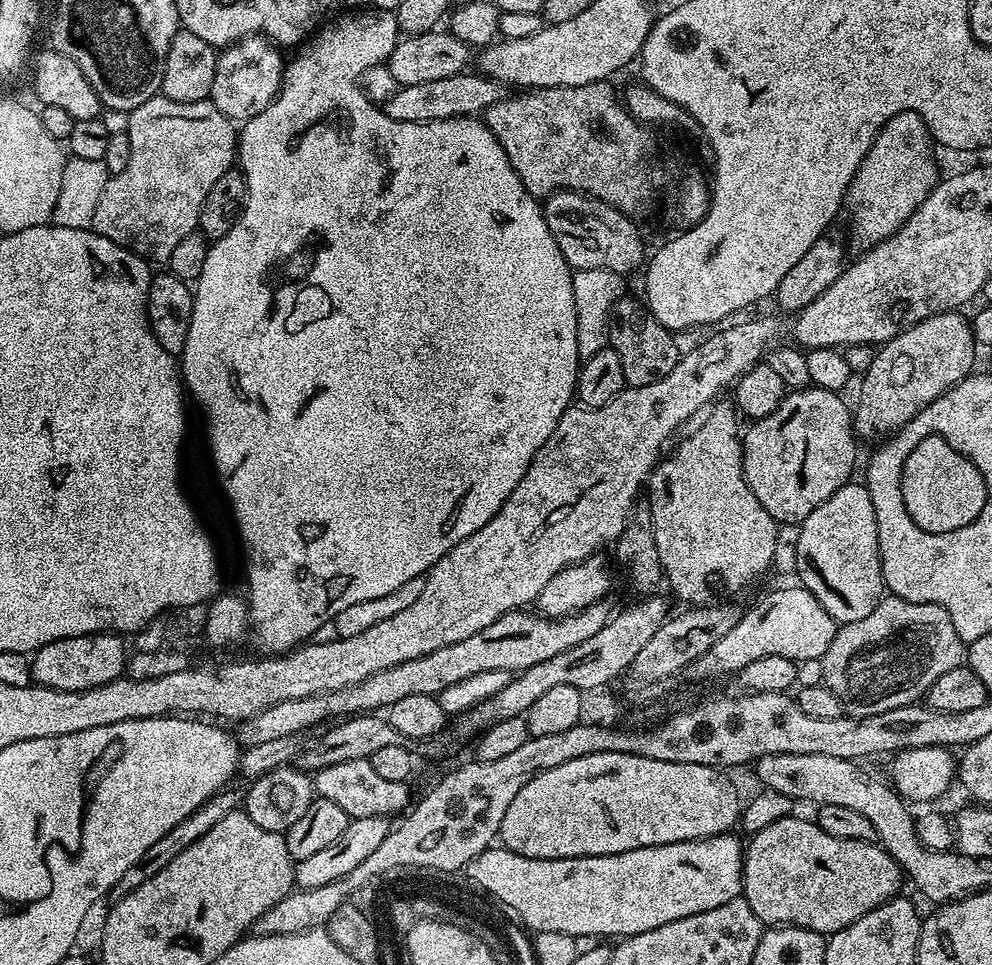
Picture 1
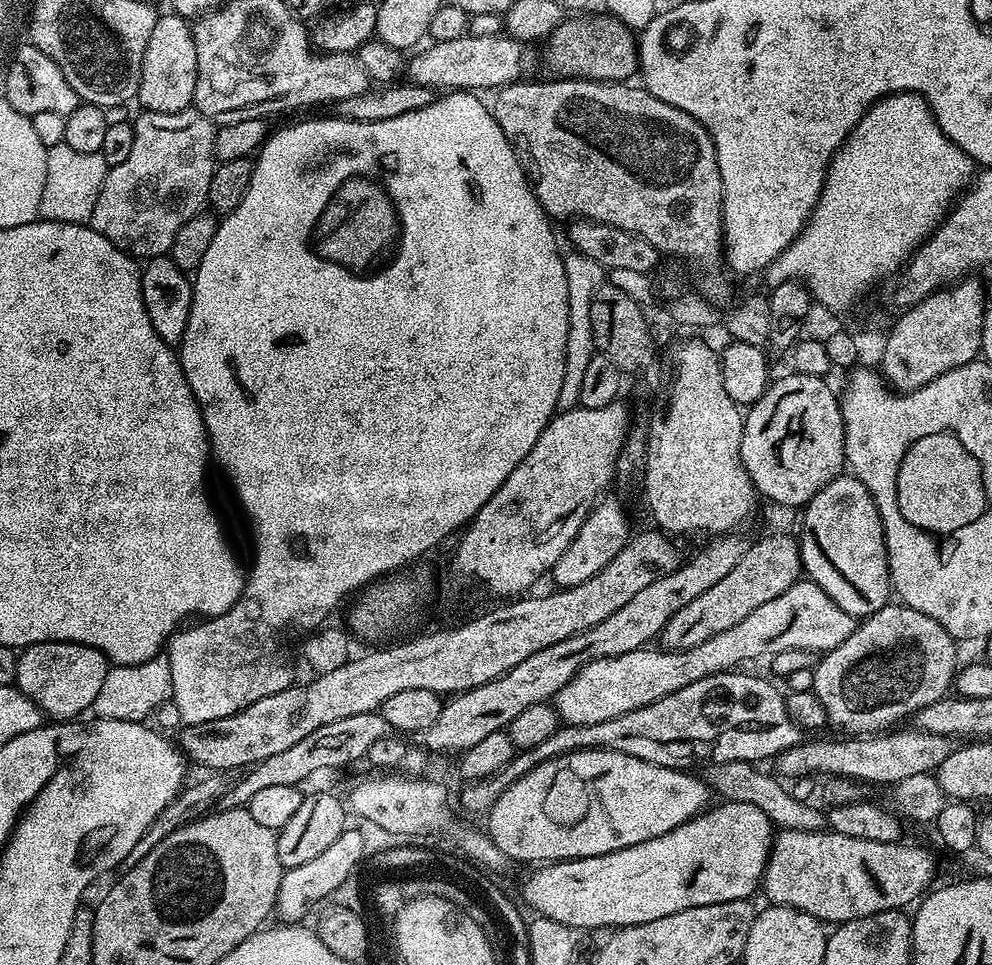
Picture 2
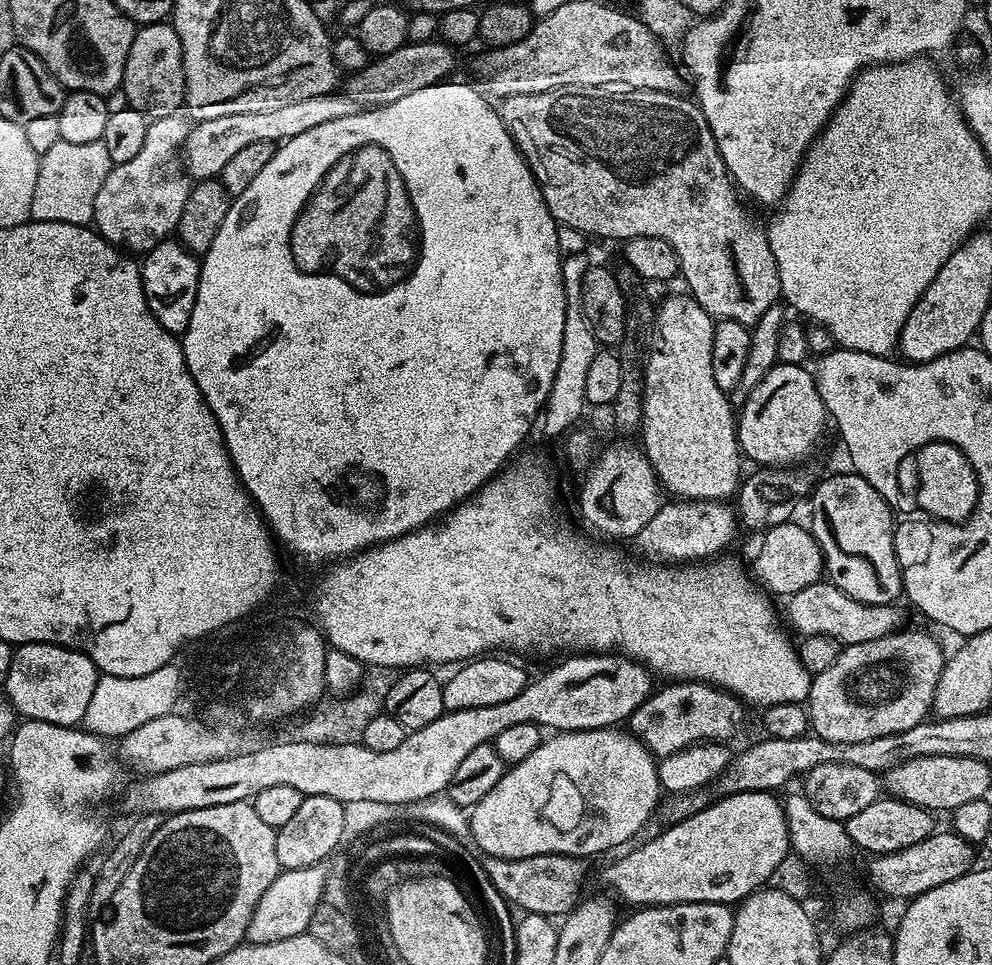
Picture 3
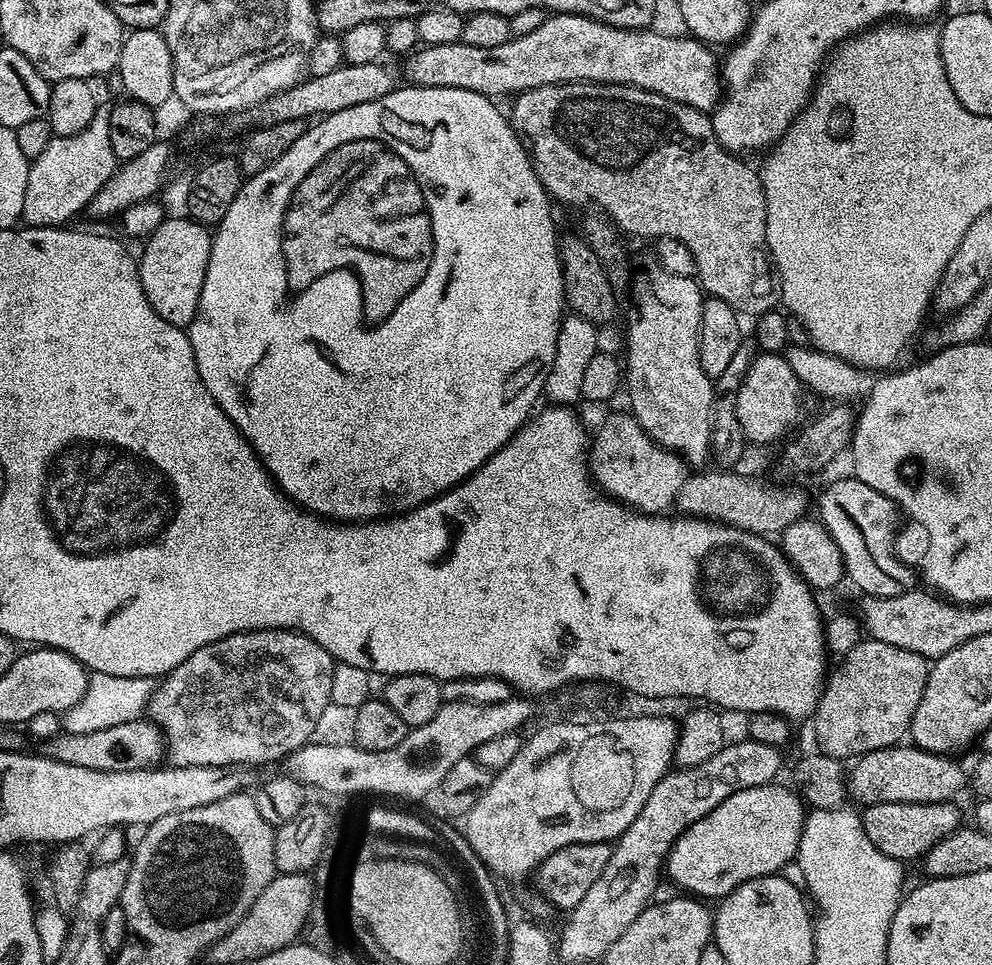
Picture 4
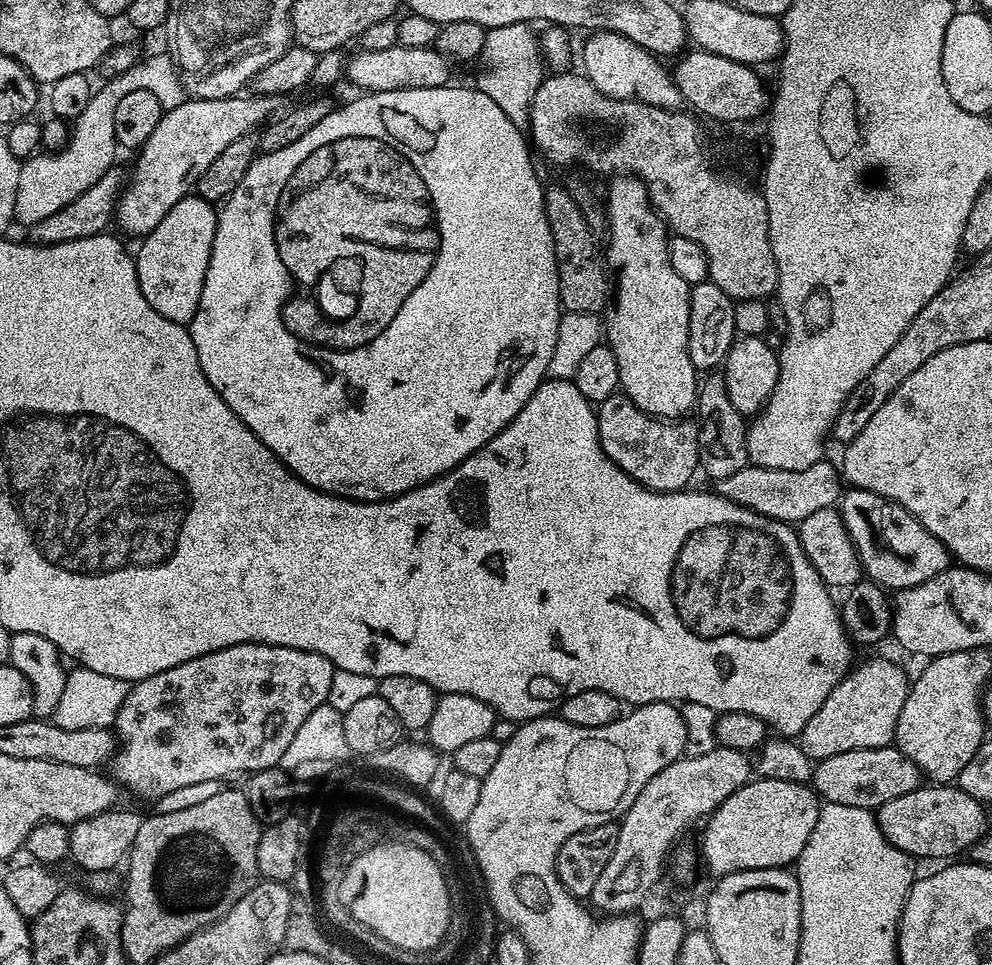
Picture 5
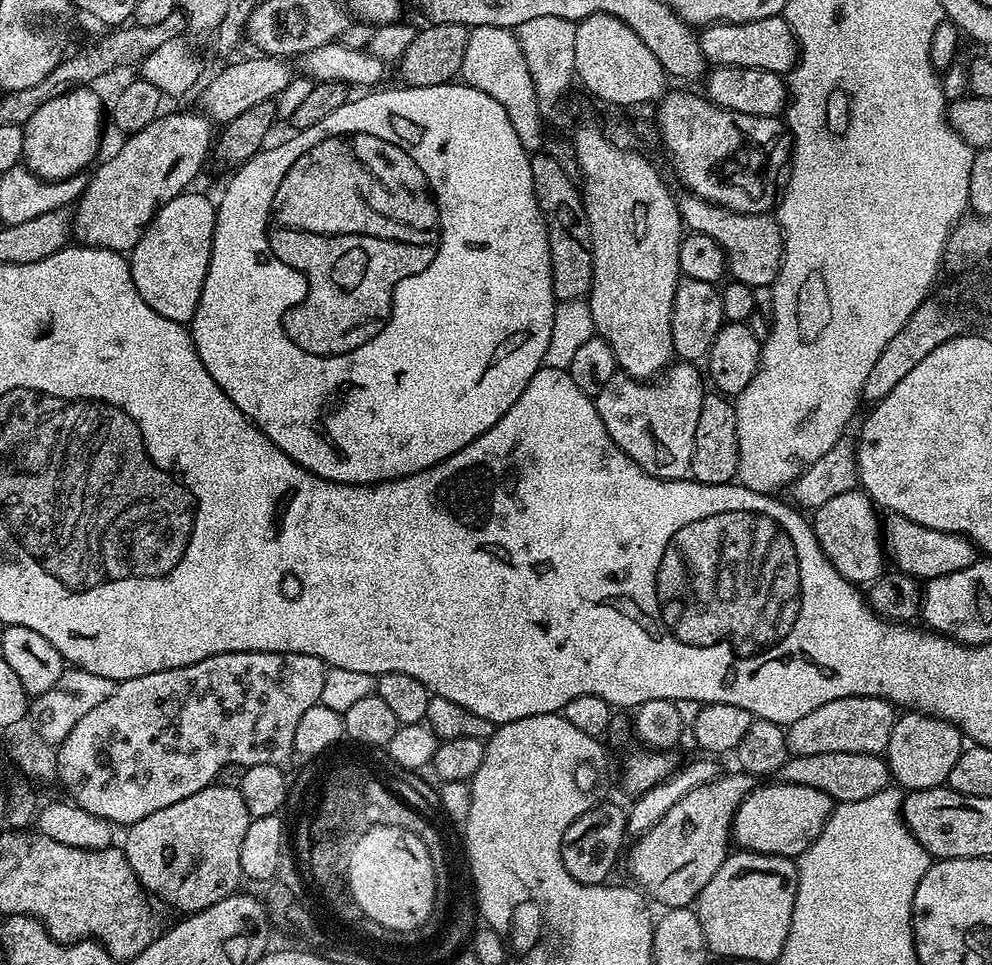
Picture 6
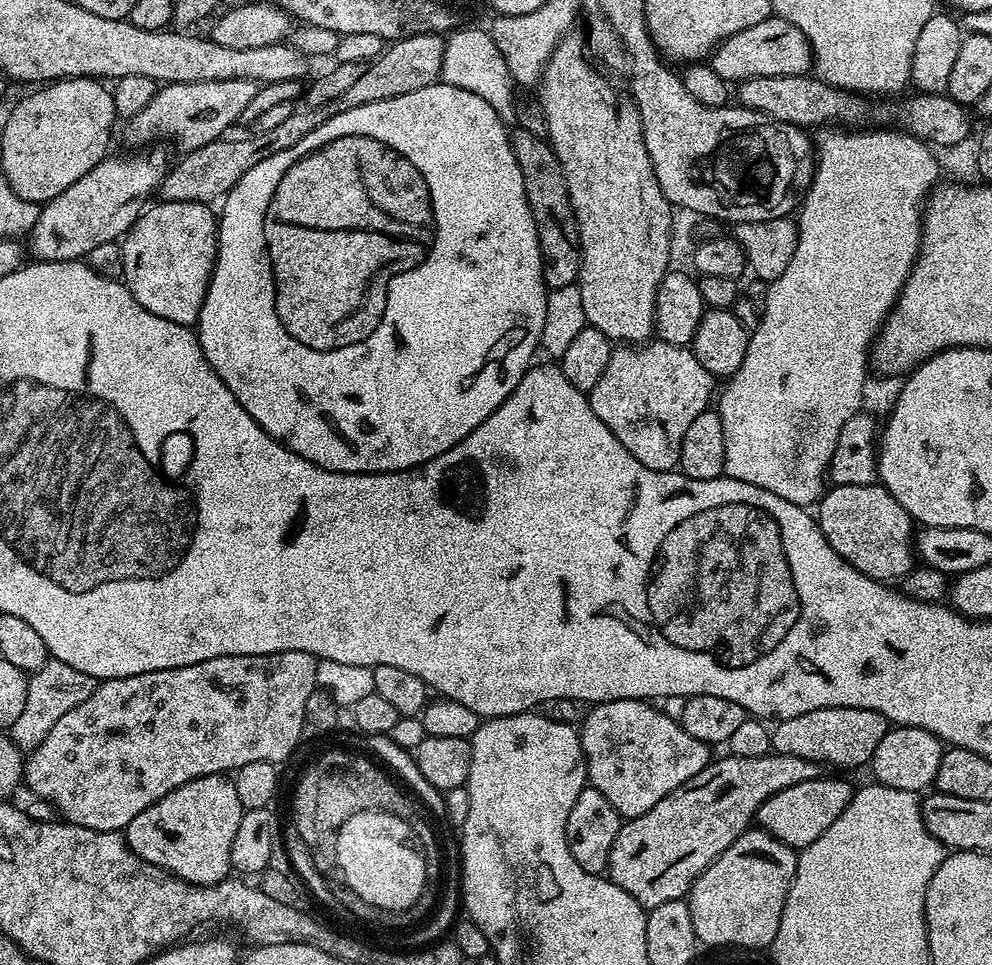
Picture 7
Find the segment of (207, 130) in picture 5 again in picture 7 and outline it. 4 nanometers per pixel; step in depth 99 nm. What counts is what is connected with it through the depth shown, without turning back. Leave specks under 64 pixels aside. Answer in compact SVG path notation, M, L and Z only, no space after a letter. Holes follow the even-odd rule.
M152 146L147 151L136 150L133 151L136 152L133 156L109 154L98 162L98 166L94 166L94 170L86 170L86 174L82 174L82 178L78 178L74 186L66 186L66 190L62 190L58 198L43 205L38 222L32 227L30 233L31 255L33 252L36 255L33 257L37 261L84 260L91 252L98 251L103 244L114 243L115 245L117 241L127 236L136 219L140 217L142 209L157 195L160 183L164 181L164 176L168 173L170 159L168 160L167 154L160 148L163 147Z

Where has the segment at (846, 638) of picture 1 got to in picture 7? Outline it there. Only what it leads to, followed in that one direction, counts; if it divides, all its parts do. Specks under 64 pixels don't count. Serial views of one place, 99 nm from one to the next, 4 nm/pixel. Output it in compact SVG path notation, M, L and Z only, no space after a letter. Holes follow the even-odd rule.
M819 708L798 714L798 718L779 721L775 727L771 729L771 747L775 751L821 766L833 764L836 768L856 768L871 761L874 750L878 750L878 742L886 738L890 725L885 716L874 710Z

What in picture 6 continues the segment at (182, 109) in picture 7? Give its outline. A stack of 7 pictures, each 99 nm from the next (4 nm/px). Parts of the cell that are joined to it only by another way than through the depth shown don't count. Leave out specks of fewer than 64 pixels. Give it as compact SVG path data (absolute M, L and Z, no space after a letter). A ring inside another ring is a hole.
M252 54L249 60L240 60L237 64L222 69L205 86L204 93L200 96L199 107L203 115L213 122L227 122L250 110L250 106L258 106L258 102L275 101L294 78L293 65L291 68L288 64L291 63L287 59L278 56Z

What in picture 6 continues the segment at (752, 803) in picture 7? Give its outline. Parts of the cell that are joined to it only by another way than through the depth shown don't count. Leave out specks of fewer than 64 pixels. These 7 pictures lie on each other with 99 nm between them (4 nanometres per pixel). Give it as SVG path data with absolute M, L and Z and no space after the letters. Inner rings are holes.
M806 754L805 756L792 756L778 773L781 781L789 784L801 784L802 786L814 786L814 790L822 790L830 794L833 801L845 804L846 802L862 802L862 798L870 798L872 794L878 794L890 784L888 761L883 755L874 754ZM733 771L729 776L717 775L709 784L690 790L690 794L680 798L650 831L633 843L636 845L628 868L637 880L635 883L653 901L661 900L665 909L689 907L730 854L728 844L732 840L736 811L754 787L751 775Z

